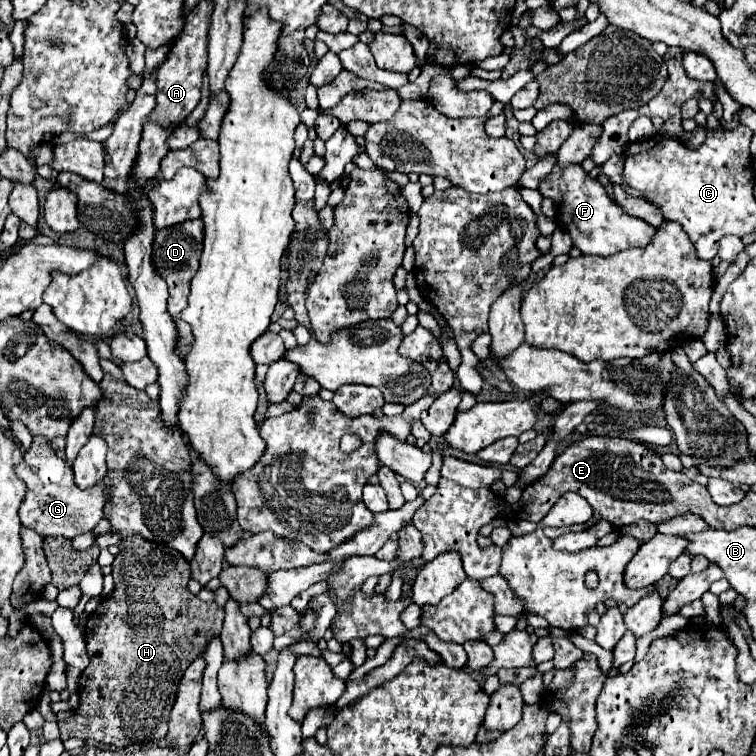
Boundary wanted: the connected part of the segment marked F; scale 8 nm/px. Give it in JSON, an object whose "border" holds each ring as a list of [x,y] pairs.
{"border":[[[554,163],[552,171],[540,181],[538,191],[554,201],[556,223],[564,227],[564,231],[568,231],[568,235],[572,237],[572,245],[576,245],[582,253],[606,257],[632,247],[644,247],[656,233],[656,229],[646,221],[624,213],[622,207],[608,197],[602,183],[598,179],[592,179],[582,169],[582,165],[560,167],[558,163]]]}

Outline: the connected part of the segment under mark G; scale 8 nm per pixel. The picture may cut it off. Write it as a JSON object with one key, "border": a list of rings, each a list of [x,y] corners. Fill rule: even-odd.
{"border":[[[34,437],[30,449],[26,451],[20,465],[16,465],[16,475],[26,483],[26,497],[18,509],[20,523],[38,535],[60,535],[72,539],[86,529],[94,529],[102,519],[102,509],[106,503],[106,485],[100,481],[90,489],[78,489],[72,479],[72,467],[66,461],[64,449],[54,449],[46,437]]]}

